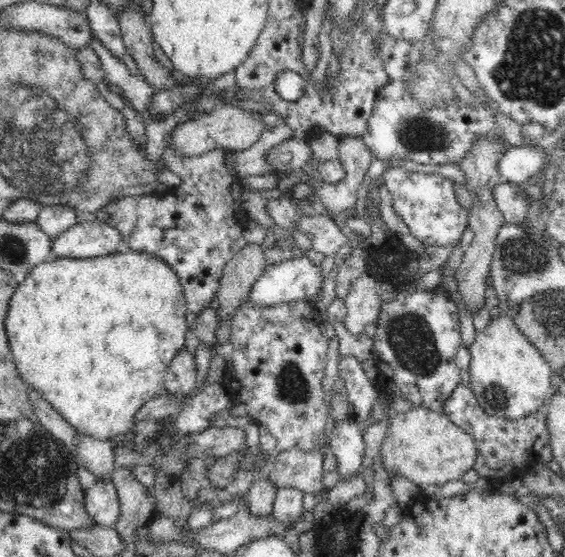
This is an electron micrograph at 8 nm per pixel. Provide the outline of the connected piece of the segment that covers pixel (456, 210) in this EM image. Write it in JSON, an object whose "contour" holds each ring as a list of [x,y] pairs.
{"contour":[[[392,166],[385,170],[380,182],[386,185],[386,189],[392,195],[394,211],[410,228],[412,235],[425,247],[433,250],[436,247],[460,244],[464,232],[469,227],[469,211],[458,202],[454,182],[449,178],[437,172],[414,173]]]}

